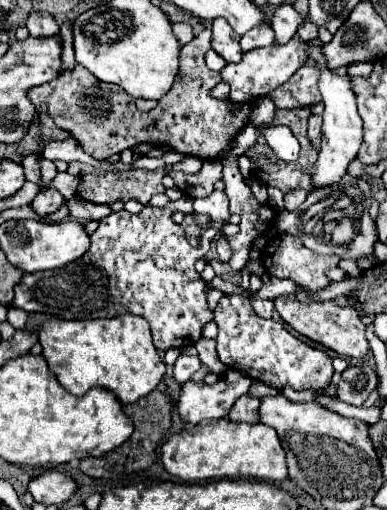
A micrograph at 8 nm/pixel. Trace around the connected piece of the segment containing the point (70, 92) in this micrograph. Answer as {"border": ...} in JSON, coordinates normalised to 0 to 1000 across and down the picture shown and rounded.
{"border":[[[527,57],[470,92],[465,139],[444,175],[382,222],[367,222],[351,210],[346,194],[331,190],[331,182],[320,182],[305,167],[248,159],[248,151],[238,151],[238,143],[227,143],[202,124],[191,135],[155,139],[155,151],[145,151],[145,159],[83,171],[72,178],[72,190],[93,210],[114,206],[140,241],[155,253],[176,257],[243,312],[284,308],[362,280],[434,288],[470,304],[517,308],[527,316],[579,308],[594,296],[620,253],[641,245],[656,210],[651,202],[610,206],[599,198],[543,190],[543,175],[568,159],[568,147],[558,139],[543,139],[527,124],[527,108],[543,96],[543,69],[543,57]]]}

